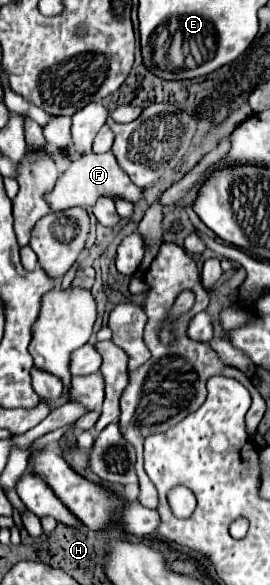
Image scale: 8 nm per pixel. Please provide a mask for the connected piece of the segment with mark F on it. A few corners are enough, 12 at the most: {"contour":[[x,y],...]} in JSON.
{"contour":[[113,152],[73,160],[47,202],[91,208],[99,196],[137,202],[141,188]]}

